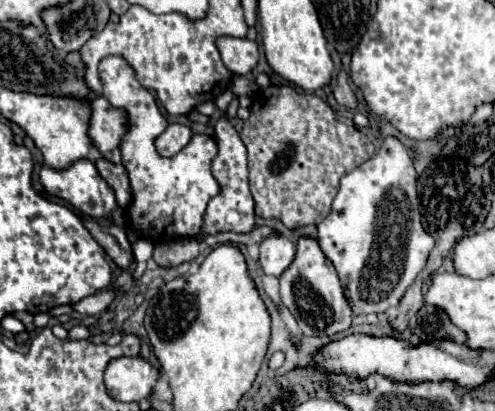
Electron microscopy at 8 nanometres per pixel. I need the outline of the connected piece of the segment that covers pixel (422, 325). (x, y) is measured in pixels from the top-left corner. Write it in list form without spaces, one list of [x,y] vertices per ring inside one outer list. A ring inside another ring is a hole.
[[[424,303],[424,307],[416,313],[416,327],[414,327],[414,345],[422,341],[434,341],[434,339],[452,339],[456,343],[466,341],[466,333],[452,325],[450,317],[442,311],[436,309],[434,305]]]

